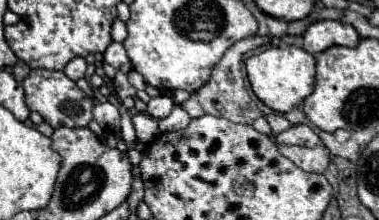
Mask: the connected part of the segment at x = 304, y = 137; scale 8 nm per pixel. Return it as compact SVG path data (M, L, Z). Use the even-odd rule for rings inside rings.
M294 125L274 137L282 145L300 145L300 147L316 147L320 137L308 125Z

